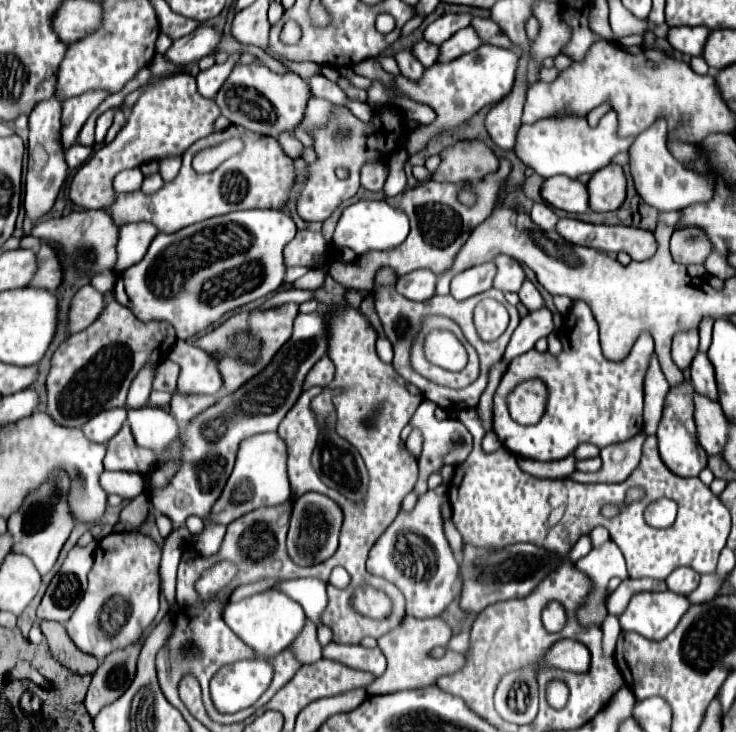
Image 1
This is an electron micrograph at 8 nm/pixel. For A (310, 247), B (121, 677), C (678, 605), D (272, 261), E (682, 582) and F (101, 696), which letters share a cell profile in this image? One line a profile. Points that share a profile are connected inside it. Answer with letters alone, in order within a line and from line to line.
A
B F
C
D
E

